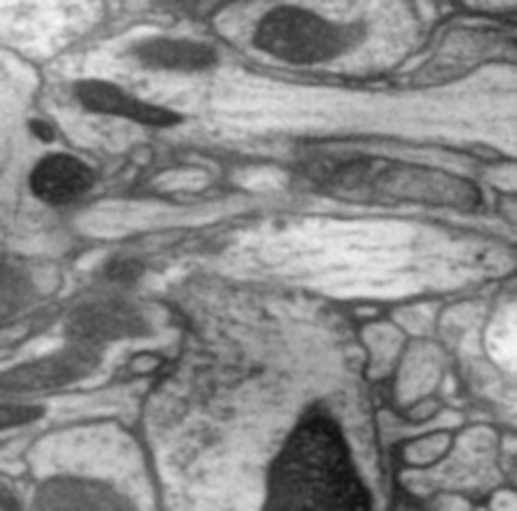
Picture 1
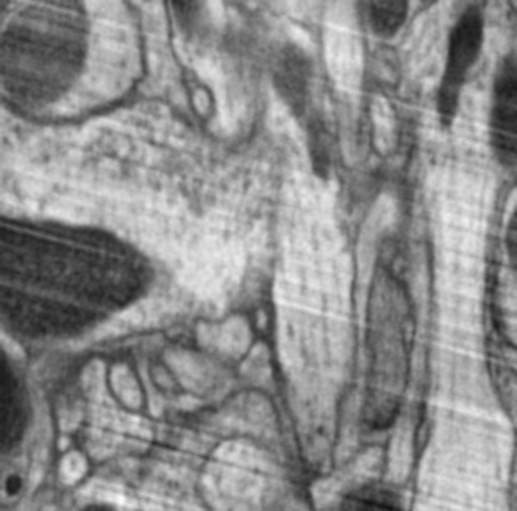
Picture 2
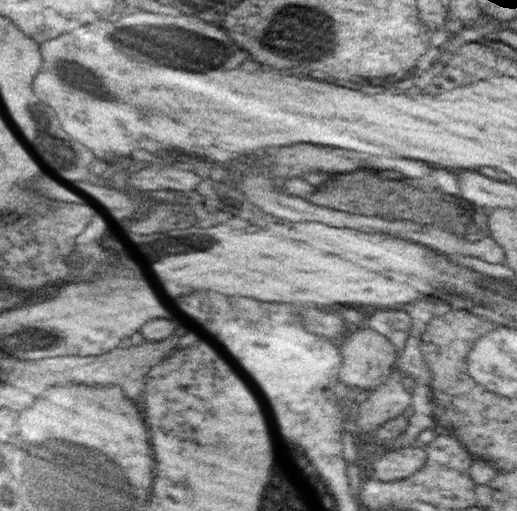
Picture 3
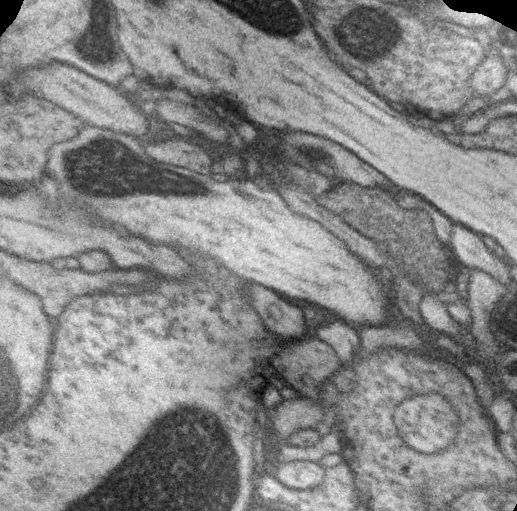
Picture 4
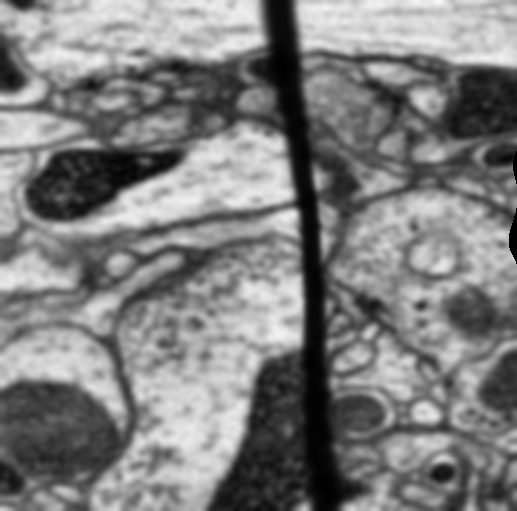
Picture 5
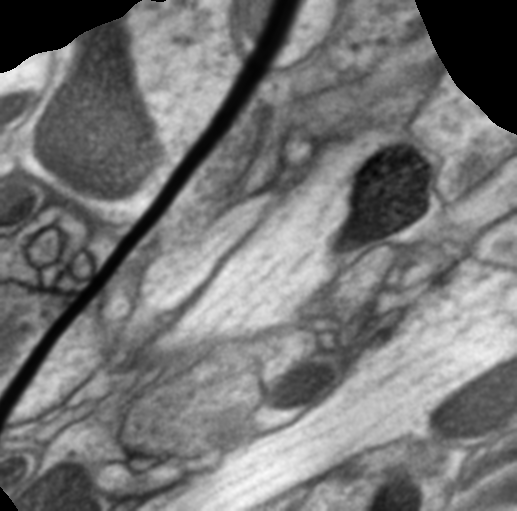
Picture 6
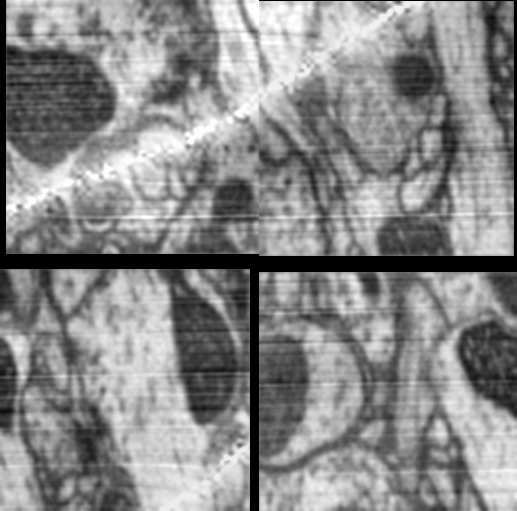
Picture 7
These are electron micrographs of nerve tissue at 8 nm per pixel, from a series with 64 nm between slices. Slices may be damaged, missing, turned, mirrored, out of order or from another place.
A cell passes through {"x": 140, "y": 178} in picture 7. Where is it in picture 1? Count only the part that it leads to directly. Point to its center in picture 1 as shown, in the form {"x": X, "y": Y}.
{"x": 427, "y": 451}

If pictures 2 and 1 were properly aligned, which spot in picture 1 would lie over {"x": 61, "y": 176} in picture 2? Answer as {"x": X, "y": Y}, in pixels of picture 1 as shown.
{"x": 215, "y": 505}

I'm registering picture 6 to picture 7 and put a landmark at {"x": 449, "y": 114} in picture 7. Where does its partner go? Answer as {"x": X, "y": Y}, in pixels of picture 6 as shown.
{"x": 204, "y": 477}

